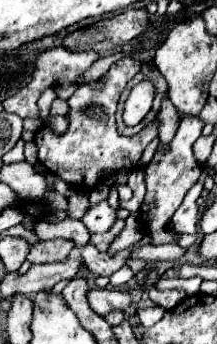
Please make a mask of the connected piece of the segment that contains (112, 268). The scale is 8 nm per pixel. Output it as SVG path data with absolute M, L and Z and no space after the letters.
M85 244L81 246L81 256L87 264L87 268L91 272L95 272L97 276L111 276L113 272L117 272L125 262L127 258L131 256L131 250L133 250L134 244L117 252L117 254L109 254L109 252L99 252L93 244Z

